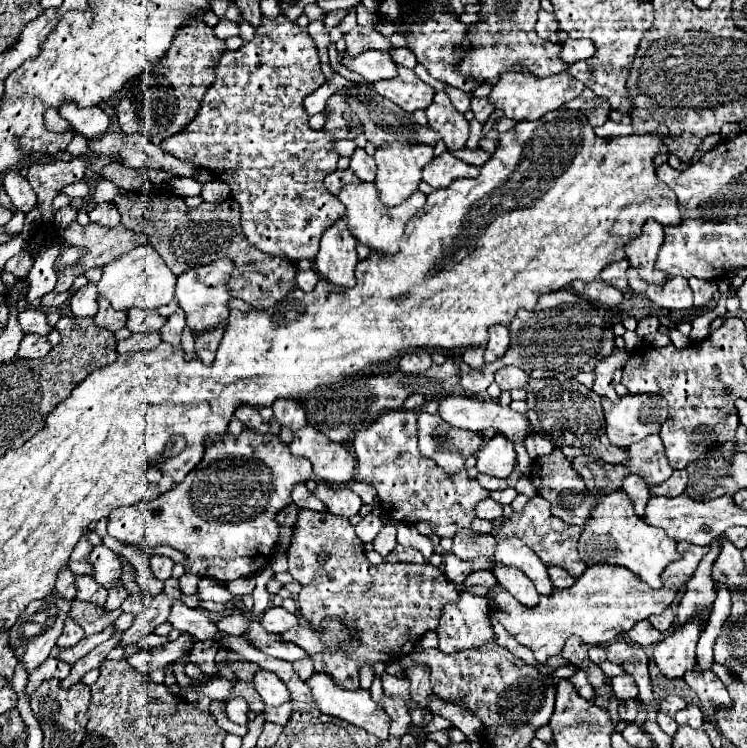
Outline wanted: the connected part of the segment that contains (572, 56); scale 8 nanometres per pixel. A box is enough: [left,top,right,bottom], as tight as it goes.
[561,39,595,63]

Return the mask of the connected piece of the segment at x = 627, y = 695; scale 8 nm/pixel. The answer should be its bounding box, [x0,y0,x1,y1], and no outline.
[611,673,637,699]

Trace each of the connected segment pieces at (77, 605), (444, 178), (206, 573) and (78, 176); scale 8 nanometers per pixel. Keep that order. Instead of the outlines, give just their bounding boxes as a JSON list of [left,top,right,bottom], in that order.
[[69,601,123,635],[423,151,479,189],[107,431,311,583],[27,157,89,221]]

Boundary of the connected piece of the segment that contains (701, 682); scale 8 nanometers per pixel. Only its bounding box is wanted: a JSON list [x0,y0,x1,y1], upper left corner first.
[683,663,731,721]

